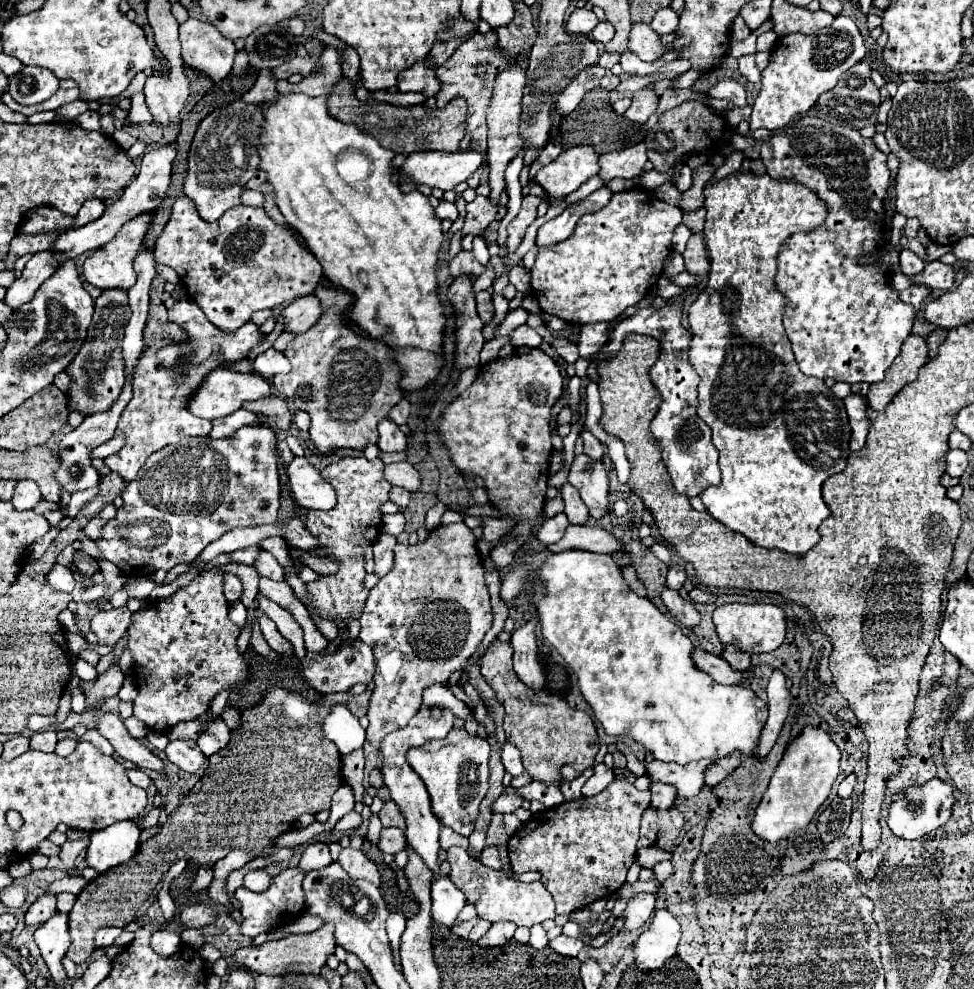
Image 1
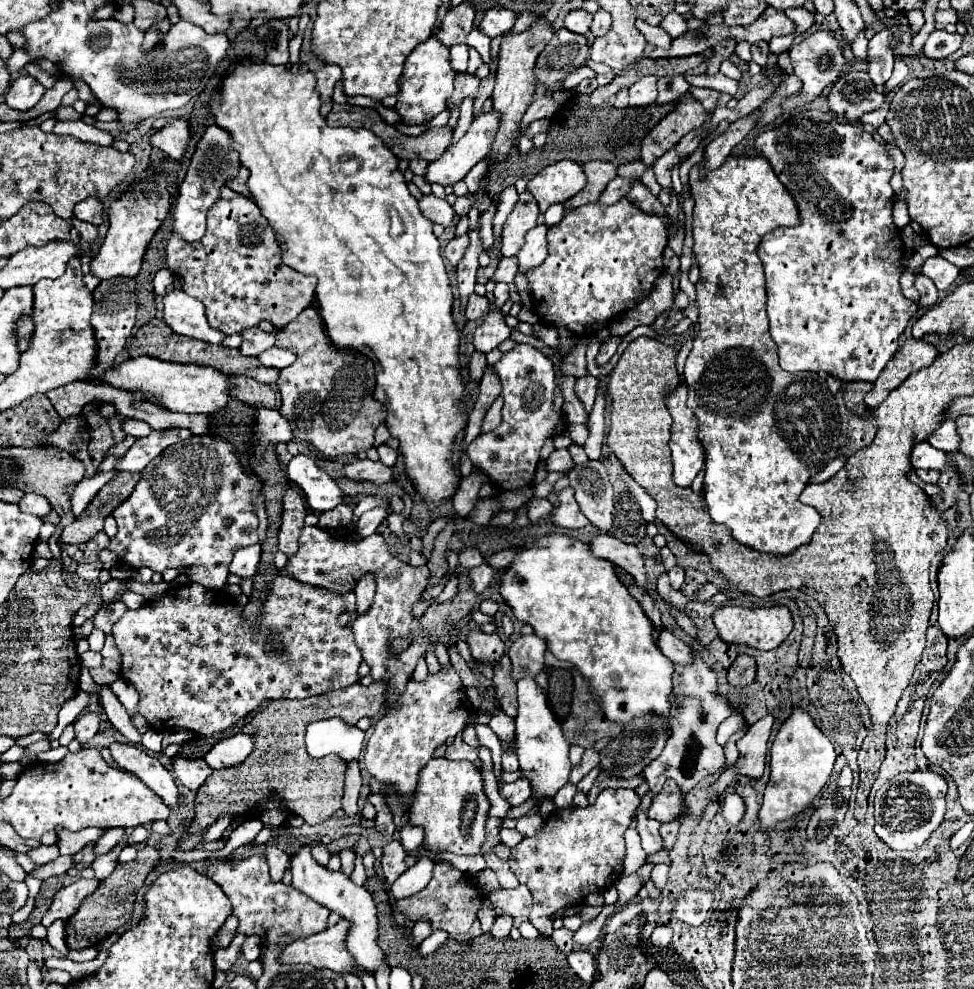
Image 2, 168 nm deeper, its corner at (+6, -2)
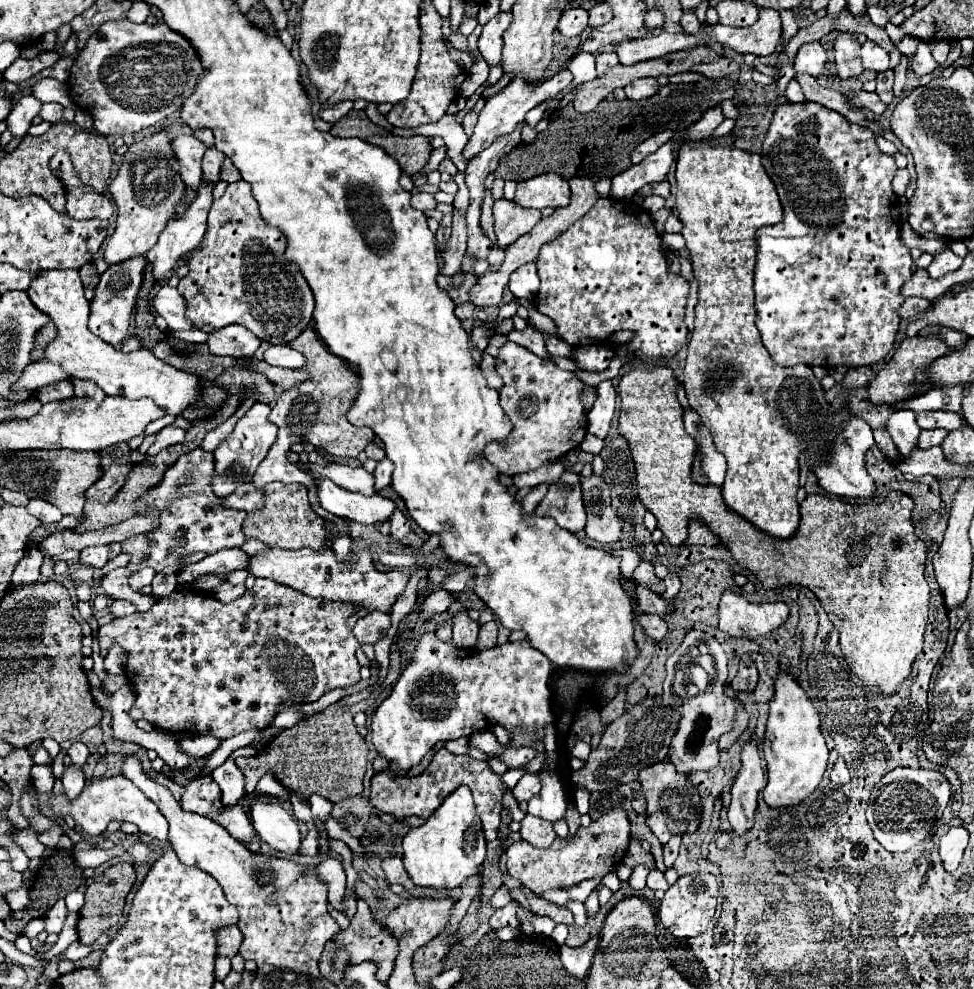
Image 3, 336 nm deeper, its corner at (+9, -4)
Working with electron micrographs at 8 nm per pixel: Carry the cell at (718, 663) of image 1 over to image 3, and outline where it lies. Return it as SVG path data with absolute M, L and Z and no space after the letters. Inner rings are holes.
M633 608L633 612L637 614L637 620L639 624L643 626L645 634L651 636L653 640L663 640L663 638L669 638L669 628L665 624L665 620L657 614L647 614L647 612L641 612L639 608Z

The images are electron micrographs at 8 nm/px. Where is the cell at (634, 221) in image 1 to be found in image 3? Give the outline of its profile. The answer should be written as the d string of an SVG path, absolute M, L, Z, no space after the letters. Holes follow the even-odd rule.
M601 198L595 206L567 228L551 244L545 244L537 258L537 274L541 288L535 298L535 306L541 314L549 316L557 326L557 336L571 346L585 346L613 336L619 330L631 330L633 338L627 342L627 350L639 360L657 360L675 356L687 342L689 330L685 326L685 302L689 294L689 282L681 274L669 270L667 258L661 252L661 240L655 224L639 204Z

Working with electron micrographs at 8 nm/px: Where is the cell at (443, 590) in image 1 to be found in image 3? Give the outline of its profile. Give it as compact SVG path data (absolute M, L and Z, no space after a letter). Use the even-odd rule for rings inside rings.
M363 540L355 542L355 554L353 560L339 564L335 560L335 554L331 548L323 552L315 552L311 548L301 550L279 550L269 548L263 554L249 556L247 572L255 578L269 578L273 582L291 586L297 592L303 592L311 598L327 598L327 600L341 600L341 602L353 602L357 606L365 606L369 610L381 610L391 612L397 596L405 590L409 582L409 572L379 572L375 570L371 562L371 552L365 546Z

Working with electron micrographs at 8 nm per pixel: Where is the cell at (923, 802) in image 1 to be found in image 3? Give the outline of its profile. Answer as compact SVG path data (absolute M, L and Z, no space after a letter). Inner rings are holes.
M895 768L887 772L871 790L867 820L875 840L889 852L905 852L933 834L933 826L941 818L951 798L951 784L939 770Z

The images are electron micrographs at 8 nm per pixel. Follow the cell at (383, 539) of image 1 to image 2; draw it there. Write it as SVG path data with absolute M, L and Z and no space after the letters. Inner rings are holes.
M370 572L362 574L358 578L356 590L354 590L354 594L358 598L358 602L356 602L356 608L358 608L356 614L364 614L370 608L370 602L374 598L374 592L376 592L376 576L370 574Z

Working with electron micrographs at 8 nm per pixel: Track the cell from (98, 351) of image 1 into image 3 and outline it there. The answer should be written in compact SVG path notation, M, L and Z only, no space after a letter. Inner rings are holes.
M135 256L129 260L123 260L119 264L111 264L105 274L101 274L101 282L95 288L95 300L91 302L91 314L89 314L89 330L97 334L101 340L109 342L111 346L119 346L129 328L129 318L137 300L139 286L143 282L143 272L147 268L145 256Z

